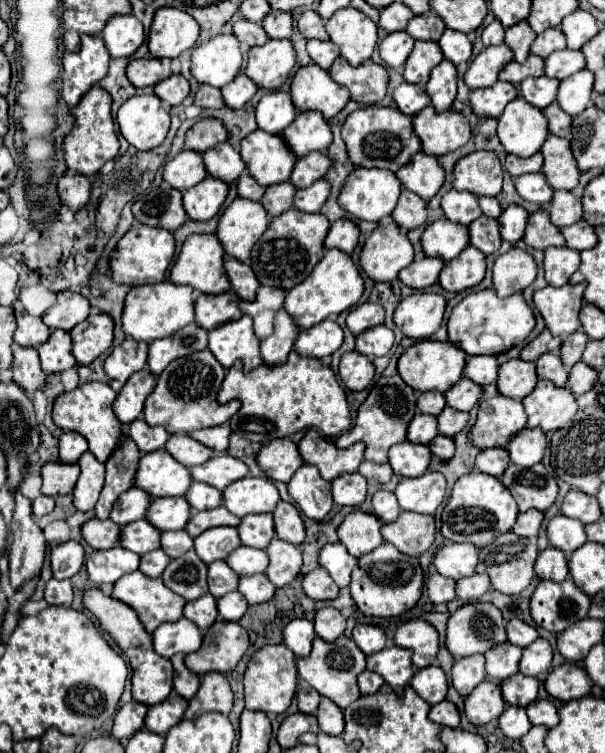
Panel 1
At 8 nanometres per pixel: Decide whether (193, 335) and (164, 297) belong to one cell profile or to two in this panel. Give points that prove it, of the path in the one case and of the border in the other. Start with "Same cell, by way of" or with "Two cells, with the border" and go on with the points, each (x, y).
Two cells, with the border (149, 345), (150, 342), (155, 342), (156, 340), (172, 336), (174, 332), (179, 332), (182, 328), (188, 327), (188, 324), (195, 322)

